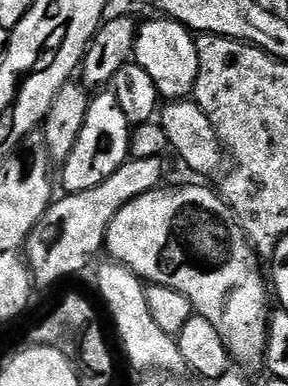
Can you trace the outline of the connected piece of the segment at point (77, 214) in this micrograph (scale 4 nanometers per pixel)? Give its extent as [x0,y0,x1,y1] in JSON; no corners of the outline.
[25,157,163,288]

